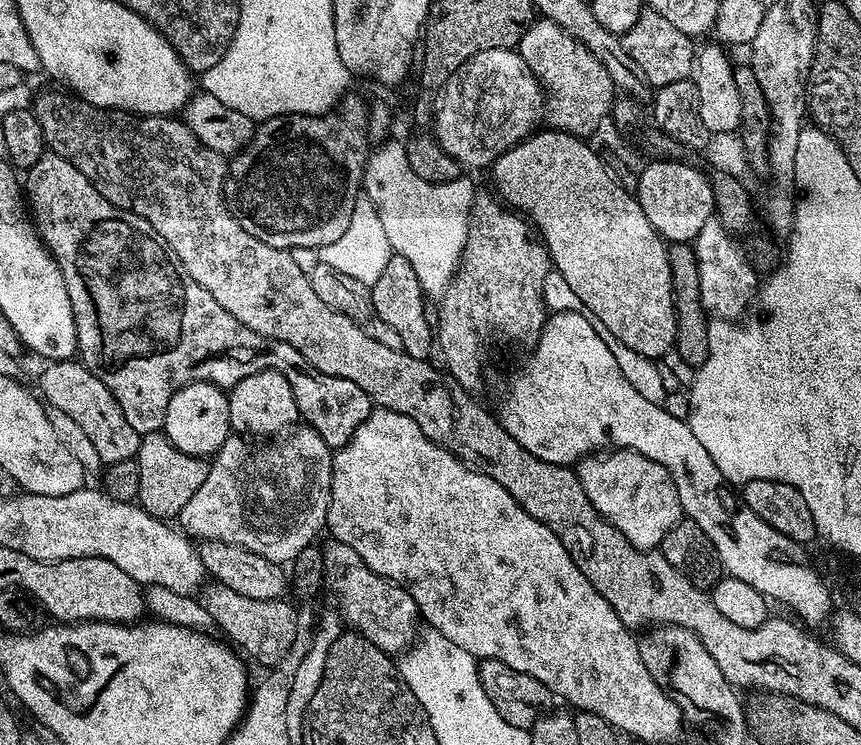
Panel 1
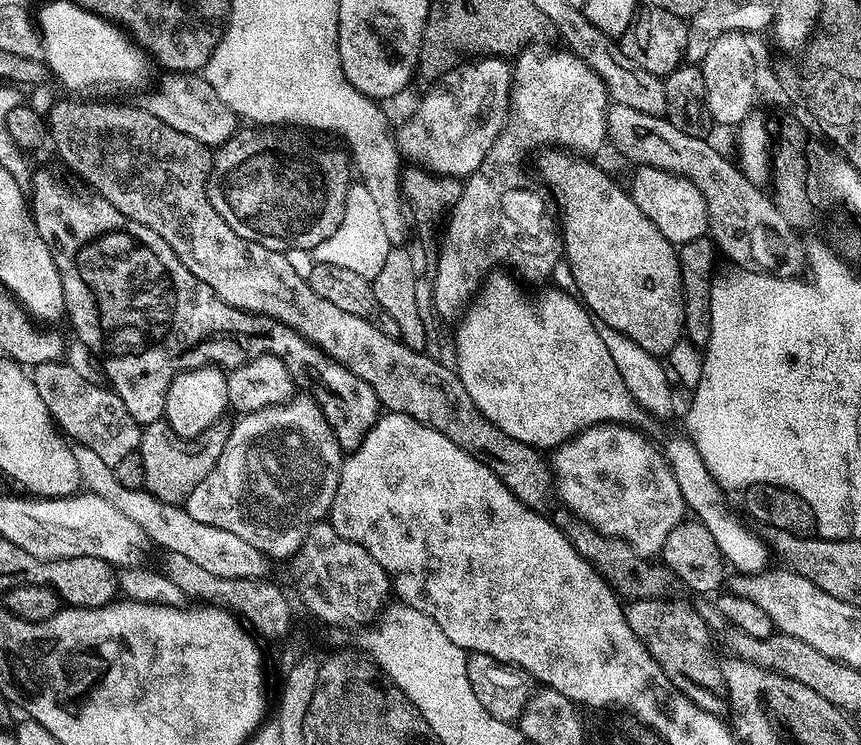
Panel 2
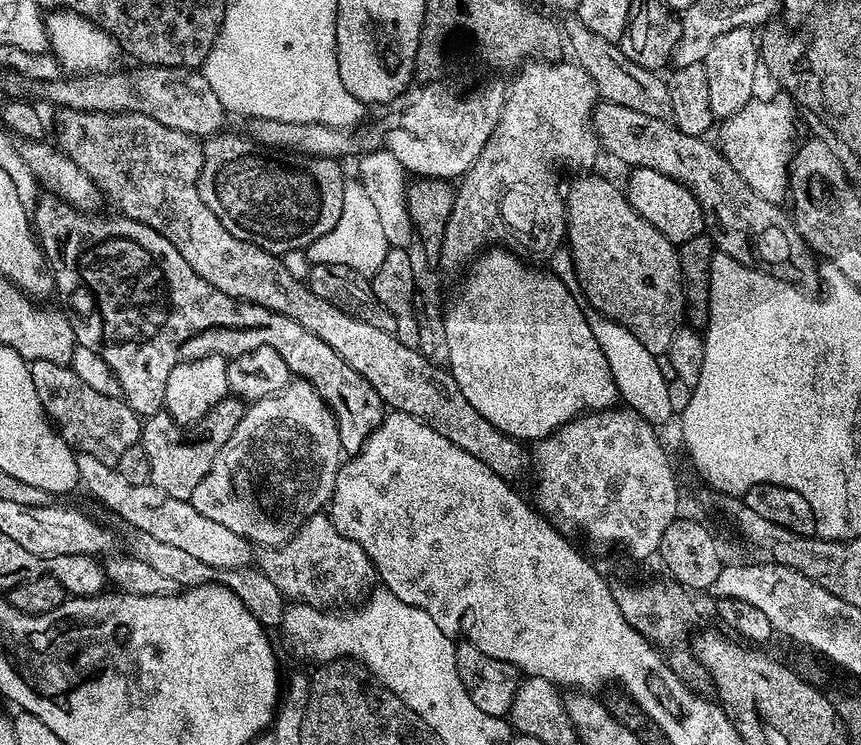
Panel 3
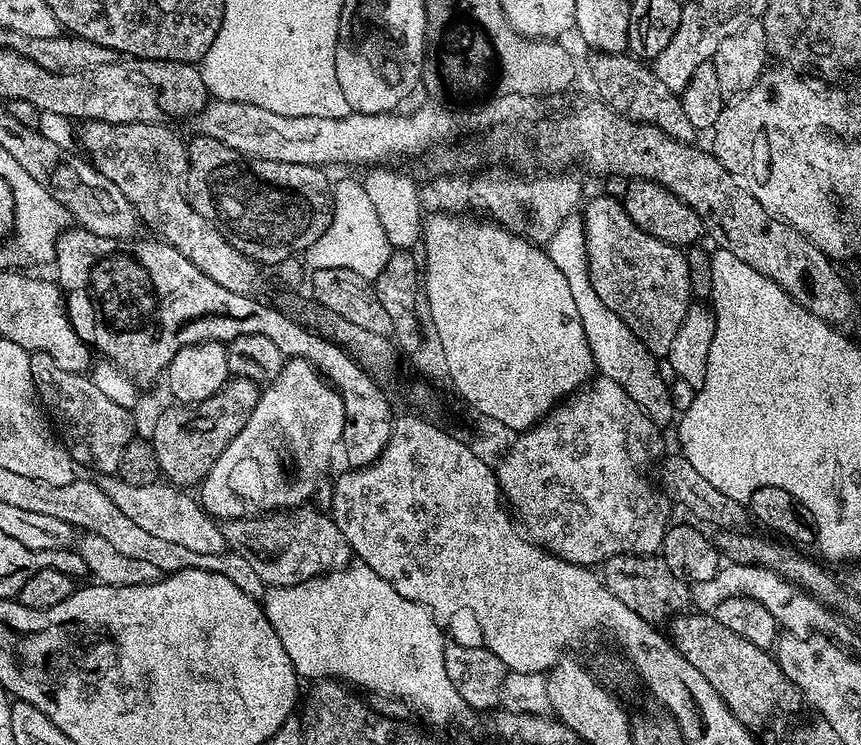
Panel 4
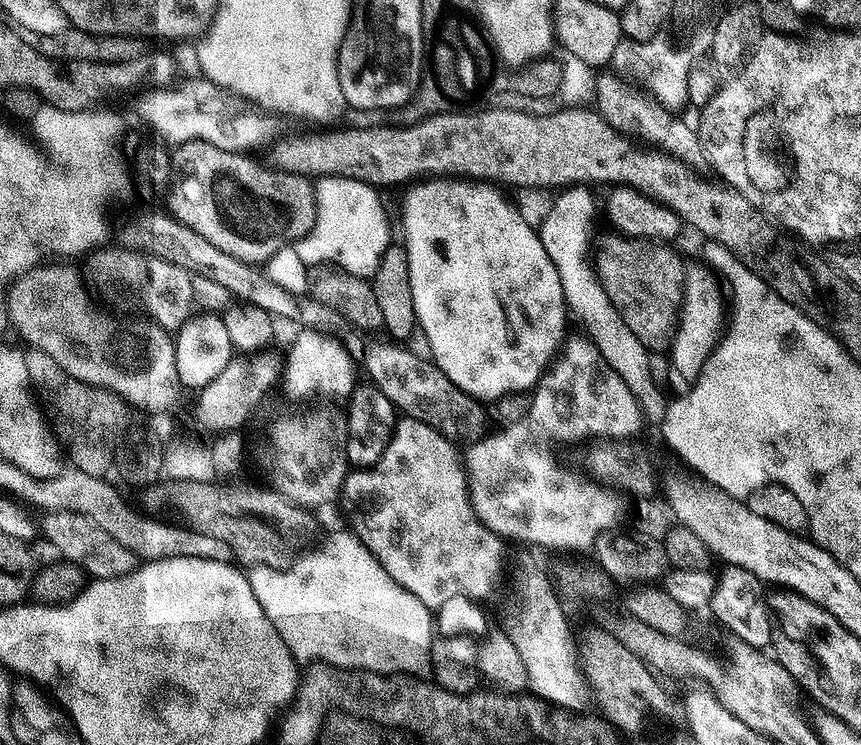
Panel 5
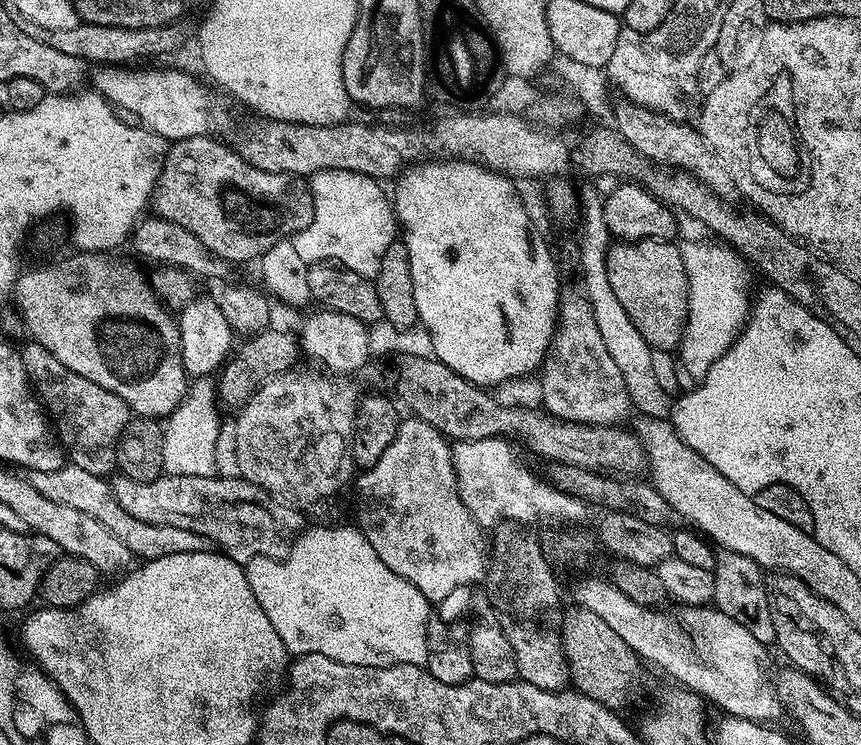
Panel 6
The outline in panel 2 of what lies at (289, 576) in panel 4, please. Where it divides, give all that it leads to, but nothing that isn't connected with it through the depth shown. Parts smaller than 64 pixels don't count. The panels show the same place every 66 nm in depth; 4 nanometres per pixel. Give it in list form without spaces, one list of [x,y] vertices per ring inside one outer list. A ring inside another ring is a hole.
[[[321,522],[308,531],[308,537],[296,553],[294,563],[300,567],[300,596],[305,606],[324,624],[333,624],[336,628],[360,628],[370,623],[380,611],[381,615],[389,603],[388,592],[390,596],[393,586],[387,570],[378,566],[378,562],[374,562],[374,558],[370,558],[370,554],[358,546],[358,542],[342,538],[342,534],[338,534],[331,523]]]

